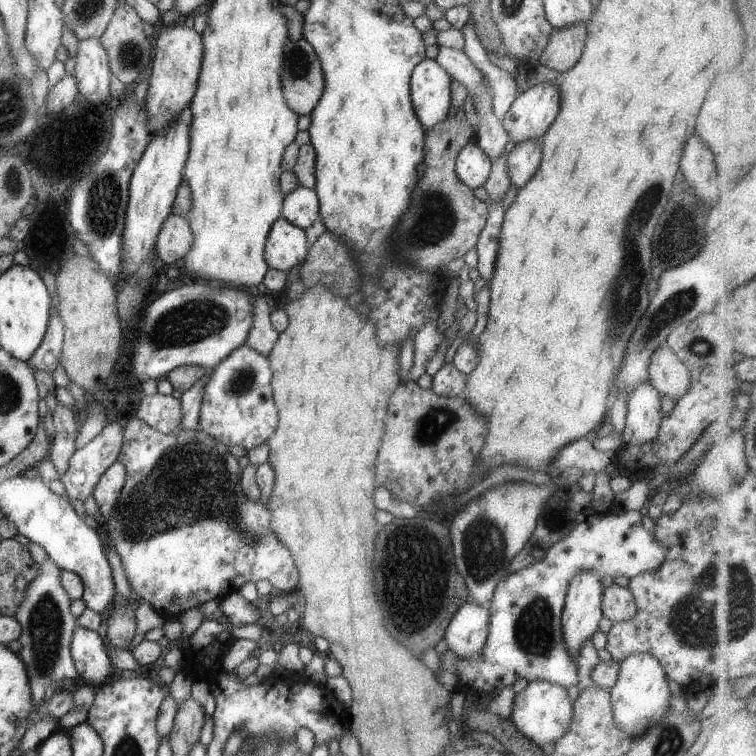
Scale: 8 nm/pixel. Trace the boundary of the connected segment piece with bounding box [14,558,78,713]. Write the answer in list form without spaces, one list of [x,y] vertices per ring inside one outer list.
[[[51,559],[43,560],[38,564],[37,576],[29,582],[25,588],[25,600],[21,600],[14,617],[17,624],[20,624],[19,634],[19,658],[25,664],[25,672],[29,678],[29,690],[31,690],[31,713],[35,712],[41,702],[45,690],[65,678],[77,679],[78,674],[70,655],[70,640],[73,629],[76,627],[76,620],[69,612],[71,601],[63,588],[59,586],[59,570]]]

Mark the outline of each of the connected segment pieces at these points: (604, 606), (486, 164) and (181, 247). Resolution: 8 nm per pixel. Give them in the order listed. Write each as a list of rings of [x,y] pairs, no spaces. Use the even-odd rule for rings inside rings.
[[[612,583],[602,590],[601,610],[603,617],[614,623],[629,620],[637,608],[628,588]]]
[[[474,139],[470,140],[457,152],[455,158],[455,174],[470,189],[481,186],[489,176],[491,160],[477,146]]]
[[[169,213],[155,236],[155,254],[164,267],[177,267],[189,250],[191,240],[193,234],[189,230],[187,219]]]

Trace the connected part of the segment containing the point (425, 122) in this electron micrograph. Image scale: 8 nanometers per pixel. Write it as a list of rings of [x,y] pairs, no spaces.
[[[424,58],[410,74],[410,102],[419,124],[428,130],[447,116],[450,77],[437,62]]]

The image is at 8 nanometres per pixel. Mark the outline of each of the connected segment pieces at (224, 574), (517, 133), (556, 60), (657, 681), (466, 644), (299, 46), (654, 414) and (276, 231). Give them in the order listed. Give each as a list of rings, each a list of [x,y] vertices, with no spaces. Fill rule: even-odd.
[[[130,416],[127,424],[125,424],[123,440],[117,455],[117,461],[121,462],[125,469],[125,480],[121,487],[121,492],[119,492],[117,504],[111,508],[111,514],[109,514],[109,518],[104,524],[105,528],[107,528],[107,536],[110,538],[109,544],[113,545],[114,551],[119,555],[131,592],[137,594],[143,602],[150,604],[151,608],[162,619],[177,619],[188,608],[193,608],[208,600],[221,600],[227,594],[239,590],[241,585],[246,582],[255,583],[258,580],[268,580],[276,592],[296,594],[299,576],[291,554],[277,540],[277,536],[273,536],[273,530],[269,528],[271,516],[269,516],[269,510],[265,508],[265,504],[261,501],[253,502],[253,500],[245,498],[245,493],[239,484],[242,468],[239,466],[237,459],[227,451],[227,447],[226,444],[211,438],[211,436],[207,436],[201,430],[179,430],[167,434],[160,433],[153,430],[153,428],[149,428],[147,424],[142,423],[136,416]]]
[[[547,81],[529,83],[515,97],[500,123],[514,144],[537,140],[551,126],[558,110],[558,86]]]
[[[586,23],[554,28],[538,62],[558,73],[569,70],[581,56],[586,33]]]
[[[633,653],[625,660],[618,662],[619,672],[615,684],[608,690],[610,693],[611,712],[615,726],[625,732],[630,739],[641,736],[651,724],[657,724],[663,714],[671,708],[669,696],[673,685],[666,678],[659,661],[647,653]]]
[[[467,602],[451,618],[443,635],[446,650],[457,658],[477,658],[485,644],[489,626],[489,605]]]
[[[305,39],[297,40],[297,42],[285,40],[285,48],[281,50],[280,76],[281,94],[287,102],[287,106],[298,116],[310,114],[323,92],[324,84],[319,60]]]
[[[649,379],[637,384],[626,397],[624,428],[619,448],[651,442],[661,422],[660,396],[649,384]]]
[[[279,216],[267,233],[263,260],[268,268],[286,273],[306,259],[308,247],[304,230]]]

